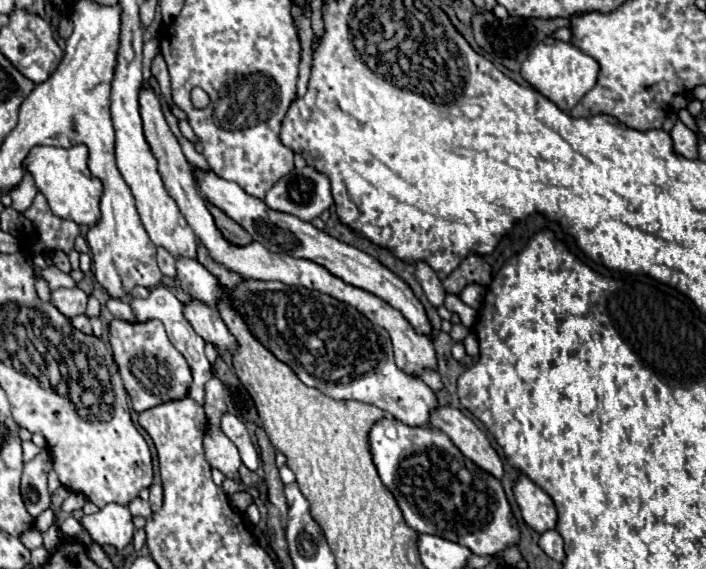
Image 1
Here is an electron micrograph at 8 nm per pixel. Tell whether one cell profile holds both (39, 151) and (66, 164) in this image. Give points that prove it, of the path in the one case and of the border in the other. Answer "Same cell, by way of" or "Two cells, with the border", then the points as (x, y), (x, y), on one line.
Same cell, by way of (53, 155)

